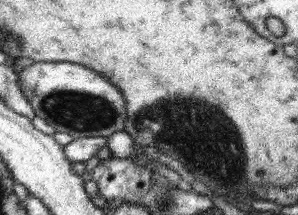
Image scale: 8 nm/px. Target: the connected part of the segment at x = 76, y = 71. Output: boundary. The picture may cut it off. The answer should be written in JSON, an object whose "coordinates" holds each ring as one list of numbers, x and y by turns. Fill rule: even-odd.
{"coordinates":[[40,62,18,69,18,84,24,97,30,101,35,116,46,119,56,132,64,132,73,138,86,136,103,136,107,138,112,133,122,131,127,120,127,100,120,93,120,88,114,86,104,76,70,62]]}

